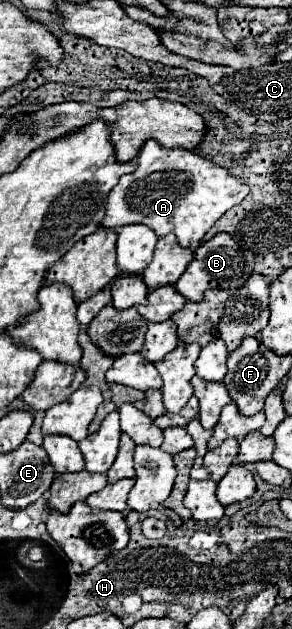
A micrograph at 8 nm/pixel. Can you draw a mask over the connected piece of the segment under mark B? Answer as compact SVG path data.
M217 233L213 239L205 241L197 251L195 259L189 263L185 273L175 283L175 289L189 301L201 301L207 289L237 289L253 273L253 255L251 251L241 249L229 233Z

